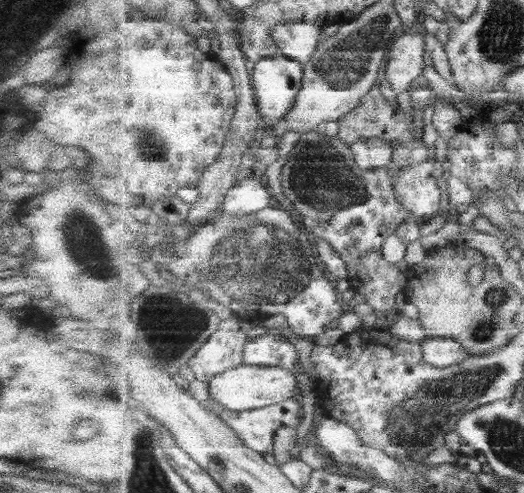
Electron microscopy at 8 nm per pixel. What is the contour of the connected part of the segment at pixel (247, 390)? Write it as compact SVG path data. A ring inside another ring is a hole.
M242 365L218 374L208 382L208 388L210 397L232 411L255 410L299 395L297 378L291 371L257 365Z

